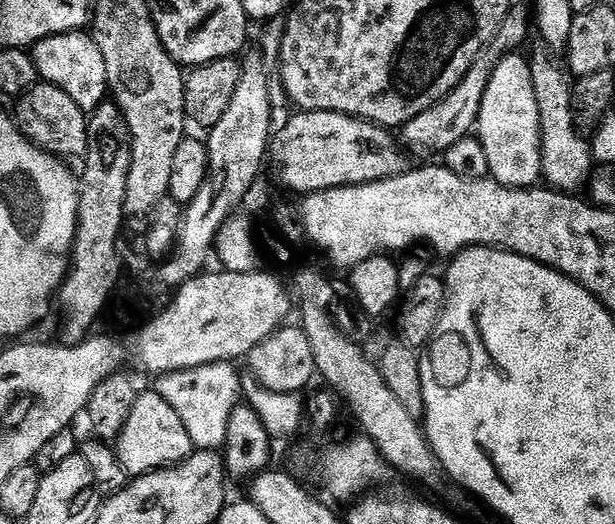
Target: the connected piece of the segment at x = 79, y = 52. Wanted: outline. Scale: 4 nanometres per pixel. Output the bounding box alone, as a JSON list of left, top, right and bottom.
[32,31,107,113]

